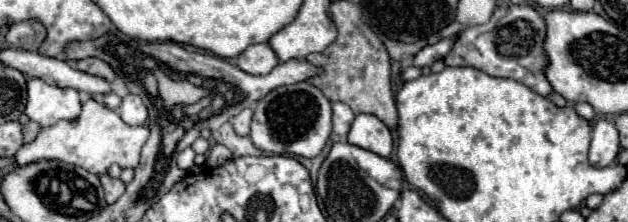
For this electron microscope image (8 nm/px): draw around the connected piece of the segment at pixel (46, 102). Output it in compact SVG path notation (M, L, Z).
M41 78L27 80L29 98L25 114L41 128L53 126L59 120L77 120L81 114L79 92L73 88L59 88L43 82Z

